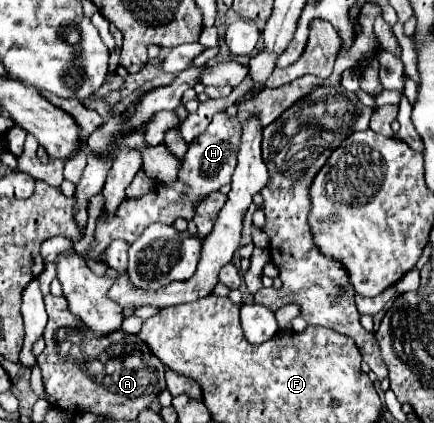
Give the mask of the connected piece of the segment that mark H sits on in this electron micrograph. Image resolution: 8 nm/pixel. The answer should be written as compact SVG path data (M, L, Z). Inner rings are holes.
M216 113L212 123L208 125L208 129L190 143L188 153L186 153L184 161L180 163L178 179L174 183L168 183L164 187L158 185L156 189L152 189L148 195L144 195L140 199L124 199L122 205L118 207L116 217L110 223L104 223L102 219L98 219L96 239L90 247L90 257L94 261L98 261L98 255L102 251L106 251L106 247L114 239L124 239L128 243L134 243L144 233L144 229L152 223L172 225L178 217L190 221L194 215L194 207L200 201L200 195L204 197L204 195L218 191L220 187L230 183L232 171L236 167L240 135L242 135L242 129L240 129L240 123L236 121L236 117L230 117L228 113Z

